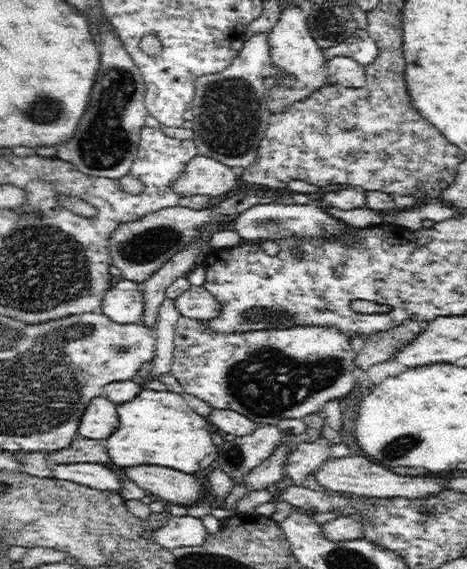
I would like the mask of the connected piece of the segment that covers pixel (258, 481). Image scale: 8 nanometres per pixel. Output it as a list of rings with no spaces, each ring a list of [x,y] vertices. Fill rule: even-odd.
[[[287,443],[276,446],[275,450],[266,461],[259,466],[256,466],[243,480],[243,485],[249,490],[263,490],[267,486],[276,484],[279,480],[285,477],[283,464],[292,452],[294,446],[288,446]]]

